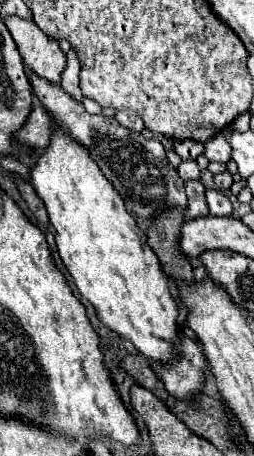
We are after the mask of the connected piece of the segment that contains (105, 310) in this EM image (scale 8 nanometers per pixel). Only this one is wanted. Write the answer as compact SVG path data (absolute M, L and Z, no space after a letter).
M54 126L54 138L50 138L50 146L46 146L46 150L30 168L30 182L44 202L50 224L56 230L56 246L64 266L72 274L78 292L96 308L100 322L118 332L122 338L130 340L150 360L170 362L176 354L174 346L178 342L178 308L172 300L170 280L162 272L156 254L148 248L146 232L126 210L124 200L104 178L90 152L64 130Z

